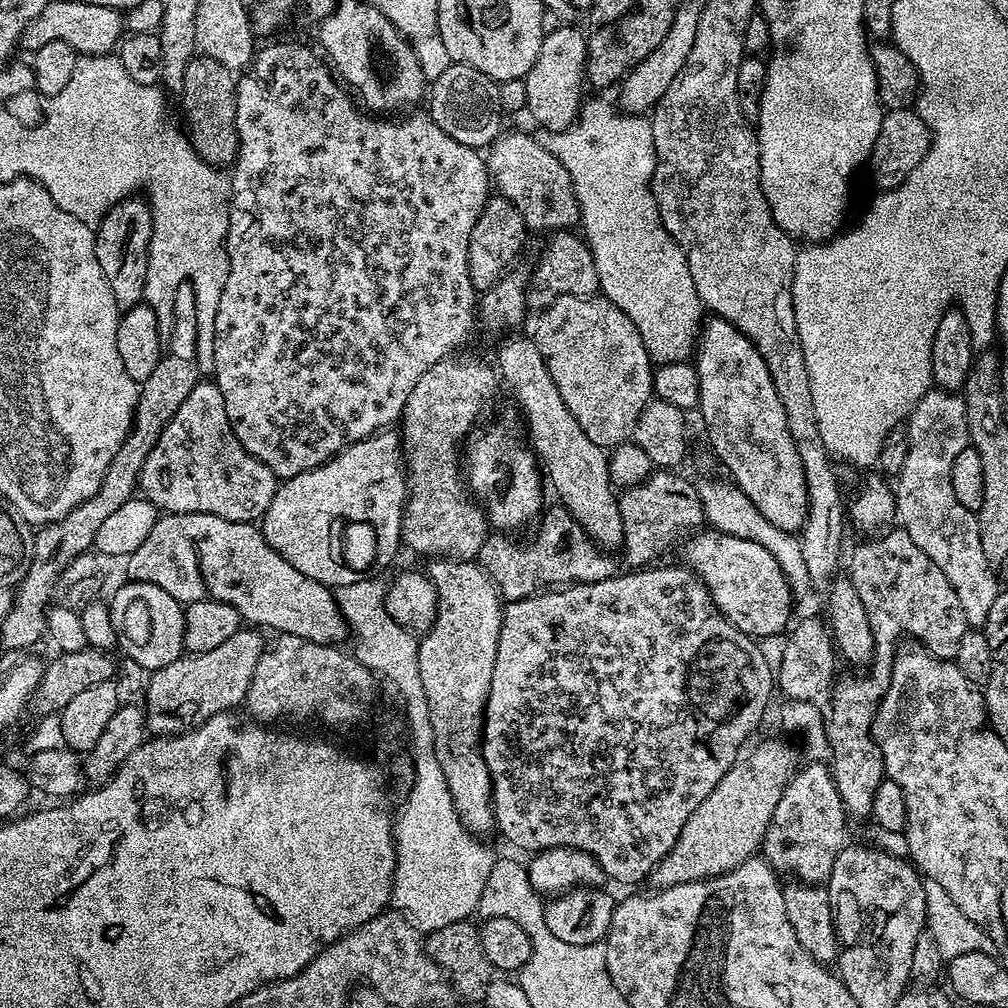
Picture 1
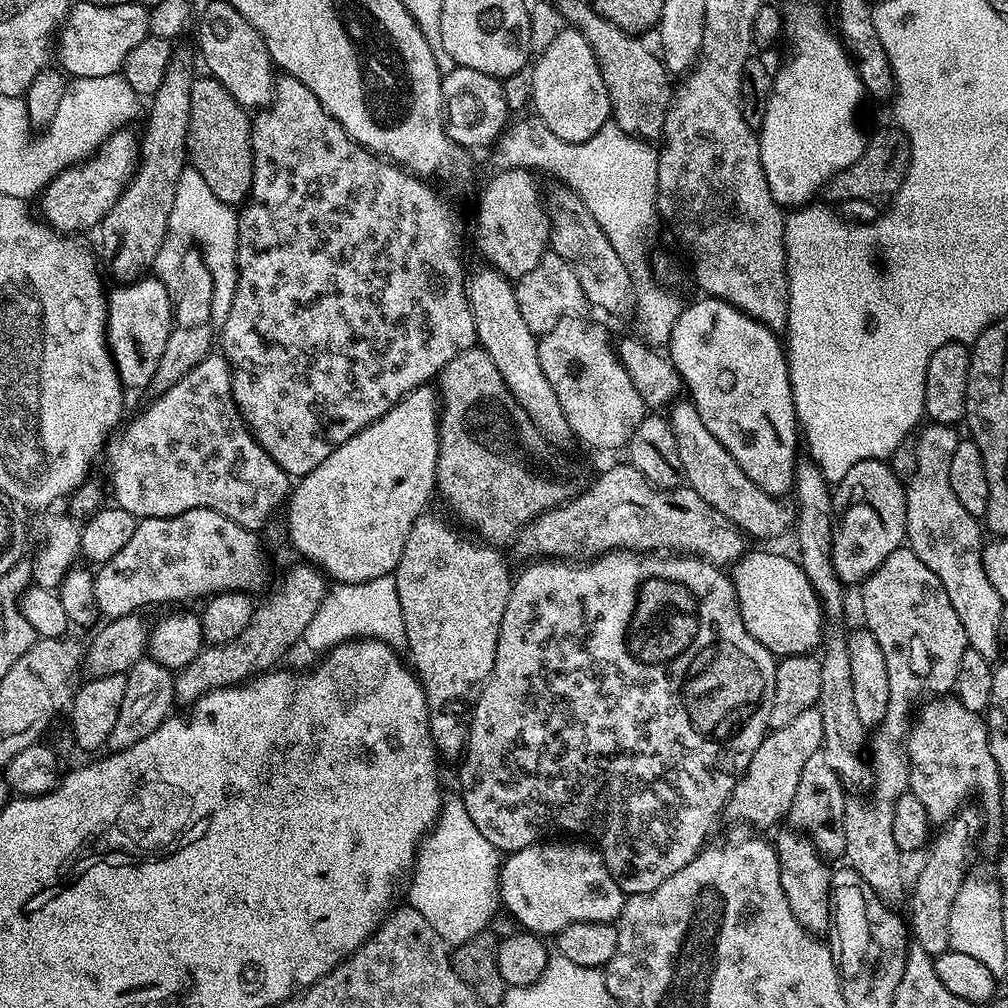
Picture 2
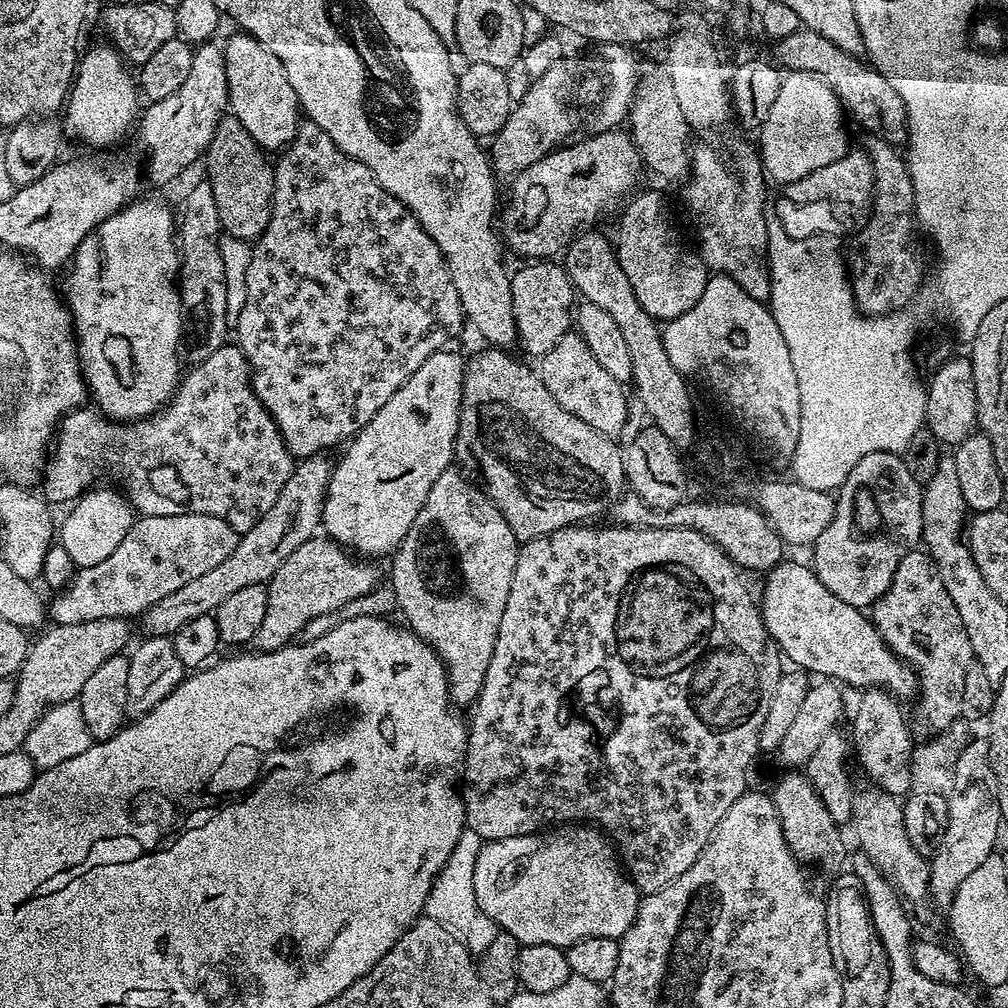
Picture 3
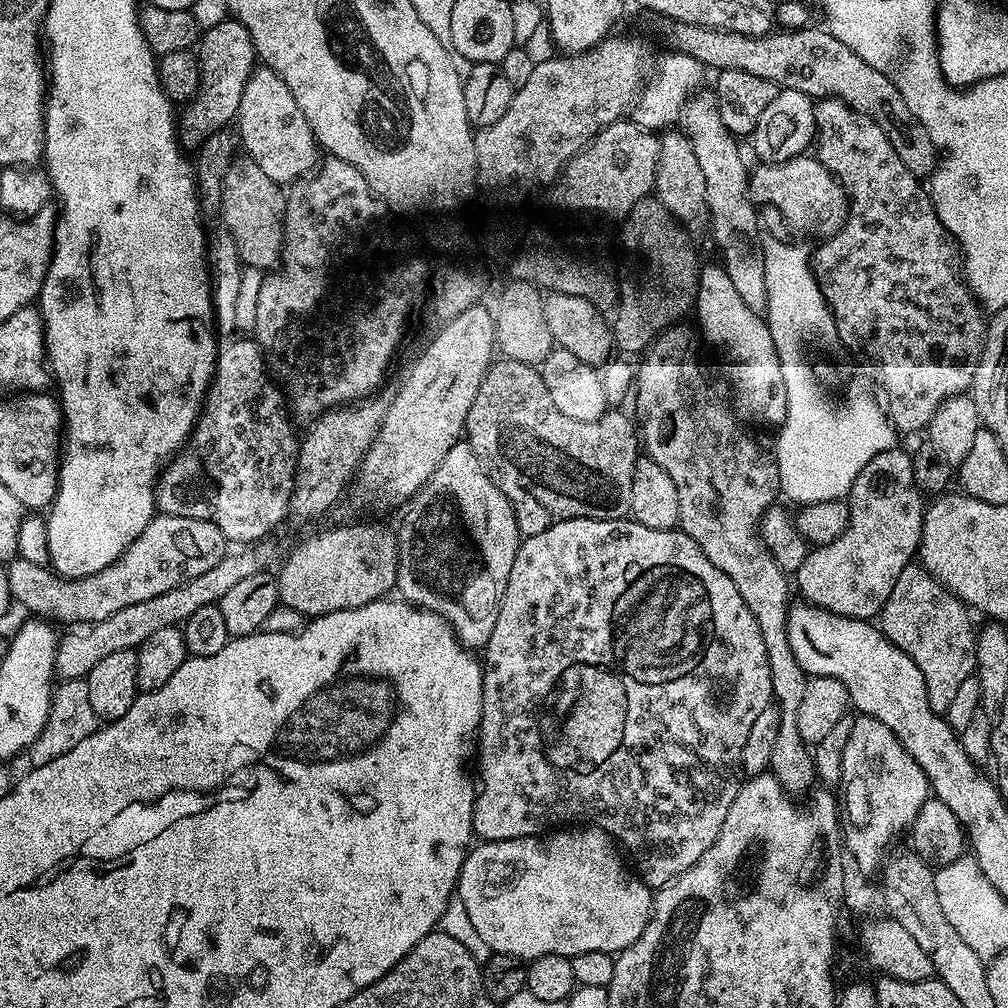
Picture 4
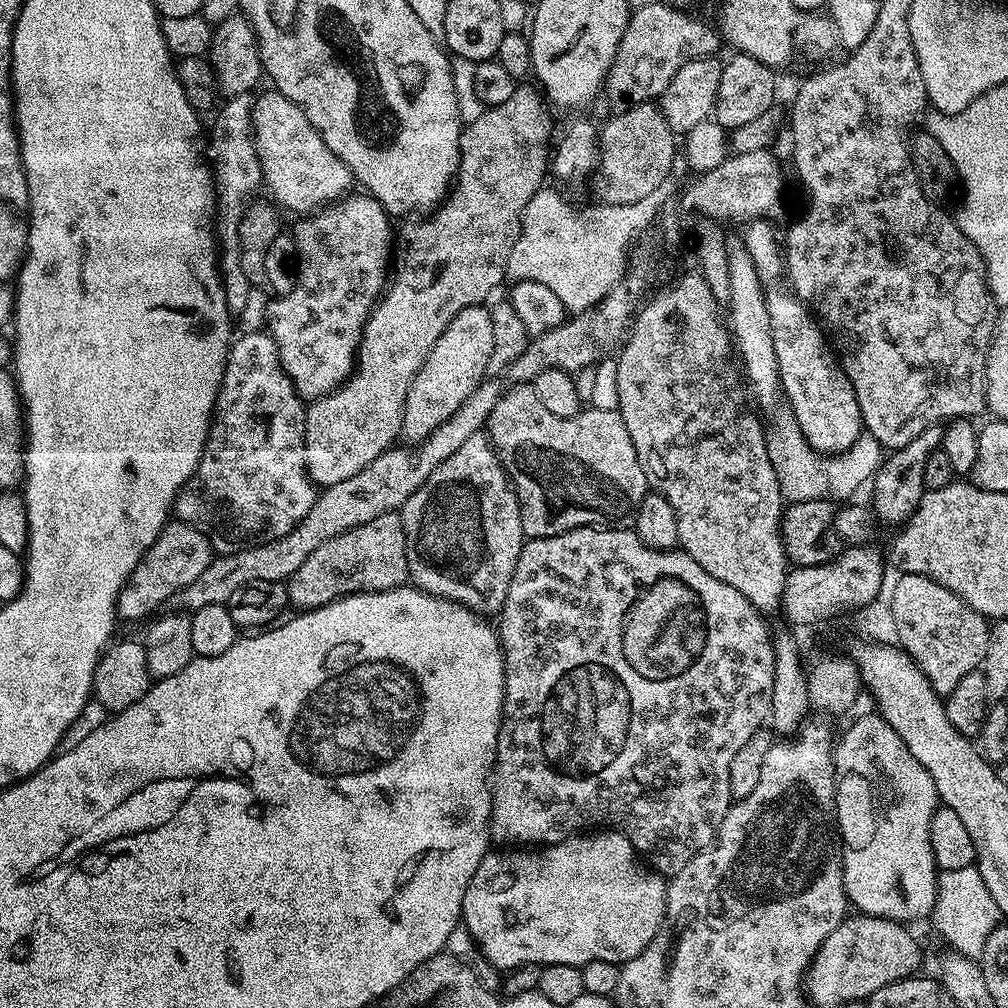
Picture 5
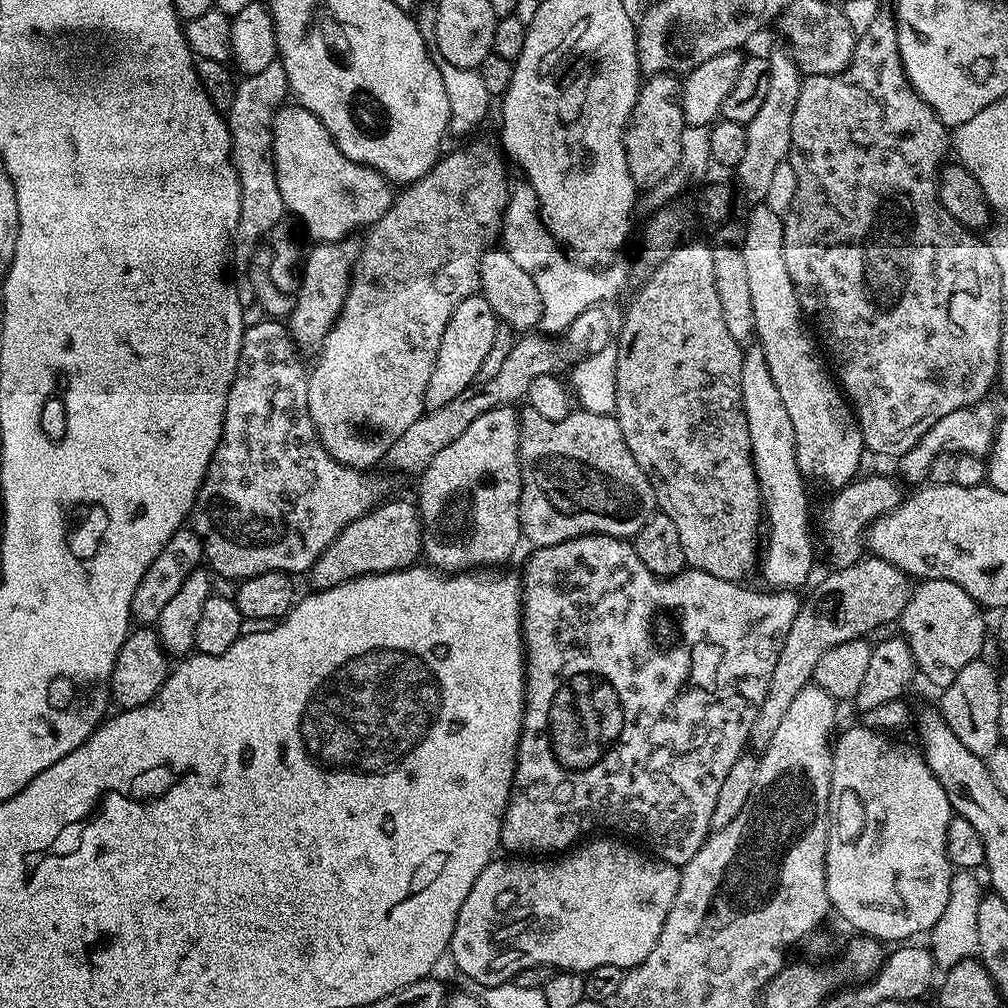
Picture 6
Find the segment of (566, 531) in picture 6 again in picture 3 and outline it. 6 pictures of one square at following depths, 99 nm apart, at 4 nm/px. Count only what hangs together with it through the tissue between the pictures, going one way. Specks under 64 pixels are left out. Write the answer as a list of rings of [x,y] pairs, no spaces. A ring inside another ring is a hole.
[[[484,346],[481,352],[473,360],[469,359],[464,365],[464,381],[462,382],[462,402],[460,403],[460,421],[456,431],[456,451],[455,459],[461,469],[469,473],[480,471],[479,479],[482,481],[484,492],[492,499],[494,506],[506,518],[510,530],[514,533],[517,541],[523,542],[549,536],[551,532],[557,532],[563,528],[583,525],[585,522],[592,522],[595,516],[600,516],[604,511],[611,509],[616,501],[626,492],[626,481],[624,478],[624,454],[621,445],[611,436],[603,436],[598,430],[586,426],[582,418],[574,418],[546,390],[546,386],[540,380],[540,373],[535,367],[527,368],[520,360],[515,360],[511,356],[511,351],[500,346]]]

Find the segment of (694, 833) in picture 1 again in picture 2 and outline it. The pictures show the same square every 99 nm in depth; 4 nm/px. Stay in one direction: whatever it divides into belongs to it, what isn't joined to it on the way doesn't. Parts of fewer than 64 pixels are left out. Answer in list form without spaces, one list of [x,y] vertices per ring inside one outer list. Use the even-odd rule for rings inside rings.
[[[819,707],[802,710],[787,726],[773,728],[765,736],[758,750],[754,750],[754,758],[750,758],[750,766],[740,777],[738,786],[728,799],[726,816],[732,820],[741,820],[744,824],[753,824],[753,829],[764,830],[771,824],[779,825],[787,817],[790,806],[794,802],[794,790],[798,790],[798,778],[802,778],[802,766],[815,752],[824,746],[822,734],[822,714]]]

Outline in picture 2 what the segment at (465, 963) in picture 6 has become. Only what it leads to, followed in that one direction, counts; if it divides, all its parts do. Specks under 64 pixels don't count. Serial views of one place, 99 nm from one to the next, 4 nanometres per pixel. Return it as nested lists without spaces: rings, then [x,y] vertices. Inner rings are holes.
[[[537,842],[526,846],[522,850],[517,852],[507,853],[506,859],[501,863],[500,866],[500,898],[503,907],[506,909],[508,907],[508,912],[517,920],[519,927],[521,929],[535,932],[537,934],[545,934],[544,932],[549,932],[549,934],[555,934],[561,932],[566,926],[571,924],[610,924],[620,918],[620,911],[624,908],[624,902],[626,899],[626,894],[618,886],[618,882],[614,882],[614,878],[610,874],[610,870],[606,866],[604,861],[604,855],[600,853],[599,848],[593,846],[588,842],[572,842],[576,844],[548,844],[552,842]]]

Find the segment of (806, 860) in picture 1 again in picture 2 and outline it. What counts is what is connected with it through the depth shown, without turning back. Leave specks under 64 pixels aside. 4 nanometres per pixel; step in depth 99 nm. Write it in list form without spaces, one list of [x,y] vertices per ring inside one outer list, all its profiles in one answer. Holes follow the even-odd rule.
[[[823,751],[815,752],[806,761],[806,766],[802,766],[802,778],[798,778],[798,790],[794,790],[794,802],[790,806],[787,819],[811,840],[821,856],[840,858],[844,856],[846,846],[847,801],[844,781],[826,763]]]

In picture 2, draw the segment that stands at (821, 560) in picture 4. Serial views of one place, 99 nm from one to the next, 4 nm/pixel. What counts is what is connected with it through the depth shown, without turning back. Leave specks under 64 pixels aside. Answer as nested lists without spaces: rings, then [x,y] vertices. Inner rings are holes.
[[[884,460],[858,462],[848,471],[846,478],[835,485],[832,494],[832,565],[845,586],[863,585],[864,579],[905,543],[908,535],[905,487],[905,481],[897,477],[891,465]]]

